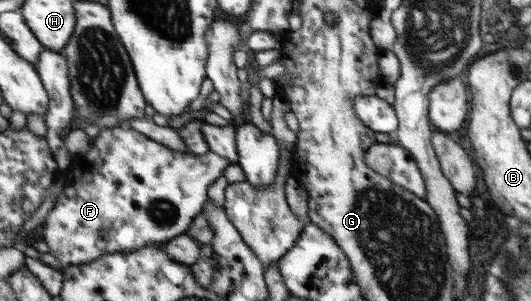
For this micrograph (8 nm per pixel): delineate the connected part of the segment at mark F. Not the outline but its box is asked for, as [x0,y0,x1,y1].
[43,128,230,268]

